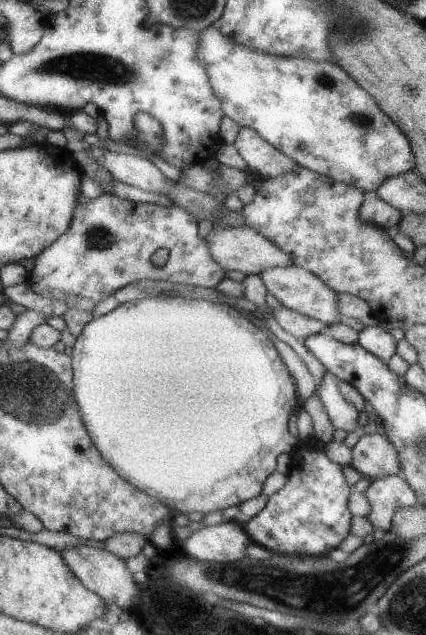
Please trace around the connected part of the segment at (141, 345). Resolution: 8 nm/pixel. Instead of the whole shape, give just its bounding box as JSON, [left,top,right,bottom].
[70,295,299,514]

